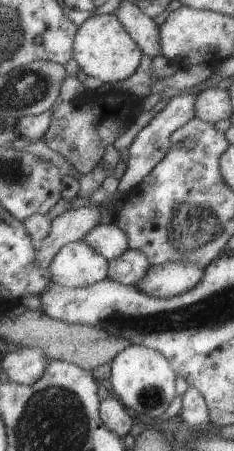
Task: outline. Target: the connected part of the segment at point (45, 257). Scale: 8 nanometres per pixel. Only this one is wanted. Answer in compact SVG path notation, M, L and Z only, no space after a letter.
M88 204L75 210L67 209L55 217L45 238L33 244L36 250L34 262L41 268L48 267L61 246L81 240L93 225L99 224L99 209L102 207Z

